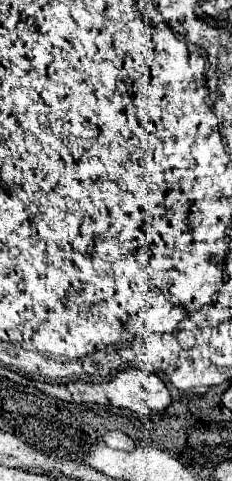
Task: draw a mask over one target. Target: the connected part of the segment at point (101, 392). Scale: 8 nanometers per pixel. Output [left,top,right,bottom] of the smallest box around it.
[74,368,172,414]

